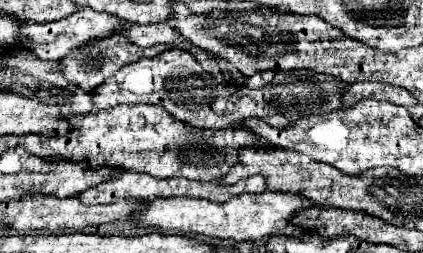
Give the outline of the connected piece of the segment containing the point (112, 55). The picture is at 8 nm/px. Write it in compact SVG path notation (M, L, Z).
M115 34L107 40L99 40L99 44L87 44L87 48L75 48L75 52L69 52L67 56L63 56L59 60L59 64L61 64L67 80L79 84L79 88L85 90L85 92L93 92L99 84L105 82L105 78L113 76L121 66L137 62L141 58L159 56L161 50L163 50L163 44L157 44L157 46L151 46L151 48L141 48L141 46L129 42L125 36Z

